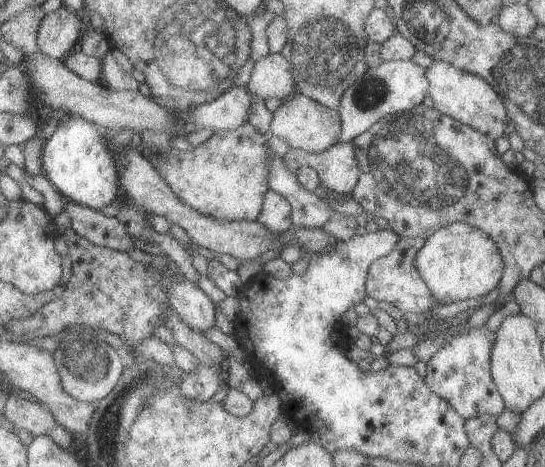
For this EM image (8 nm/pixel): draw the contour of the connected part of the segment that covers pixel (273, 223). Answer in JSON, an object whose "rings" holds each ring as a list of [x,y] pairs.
{"rings":[[[274,188],[268,190],[265,195],[265,210],[259,219],[272,231],[284,233],[294,226],[292,202]]]}

